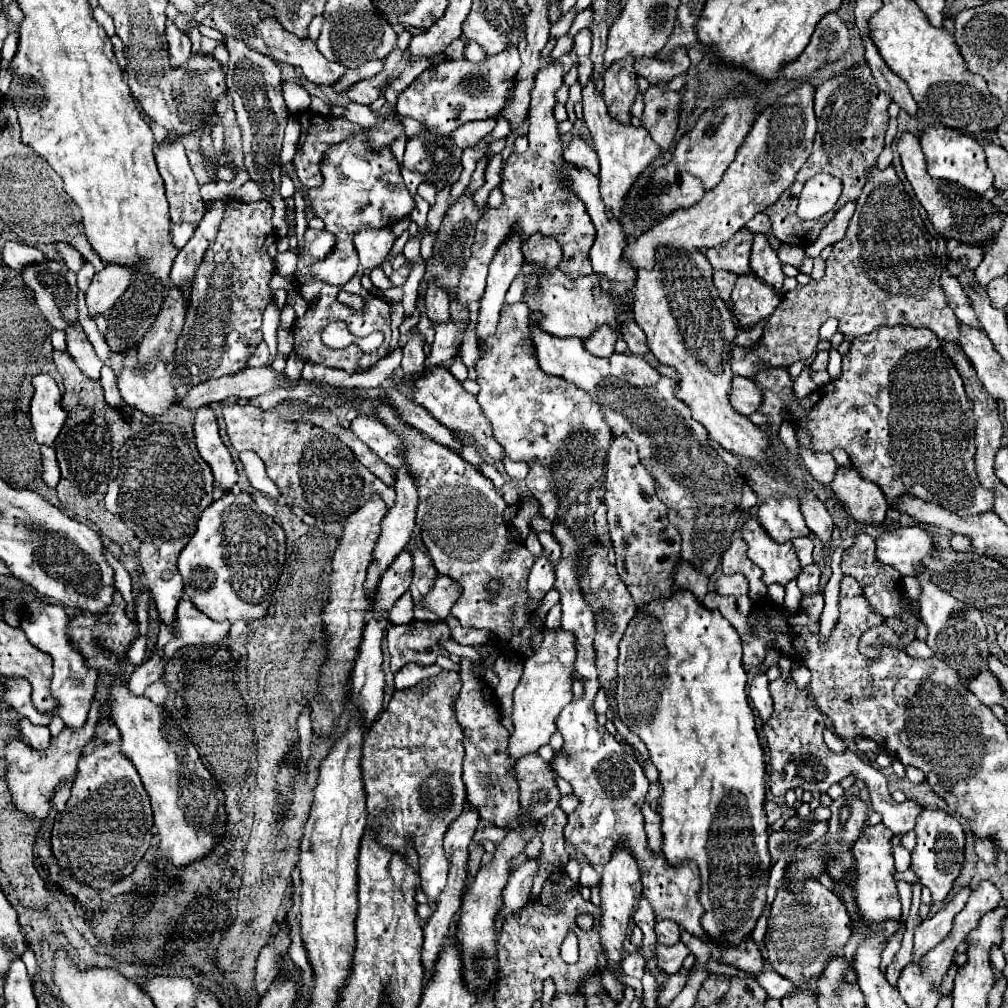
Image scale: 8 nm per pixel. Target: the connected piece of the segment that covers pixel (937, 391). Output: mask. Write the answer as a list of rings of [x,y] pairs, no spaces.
[[[895,325],[879,327],[869,335],[855,337],[851,341],[851,351],[843,357],[841,375],[827,385],[817,387],[815,393],[803,399],[793,393],[793,381],[787,367],[759,369],[753,381],[759,383],[763,391],[763,403],[759,411],[767,417],[767,423],[763,425],[767,431],[779,433],[783,425],[783,413],[787,409],[791,423],[797,429],[811,433],[813,451],[831,453],[839,443],[839,447],[849,453],[859,475],[881,487],[891,507],[897,505],[899,495],[909,493],[927,503],[941,505],[943,509],[961,517],[991,511],[993,493],[979,487],[975,475],[973,403],[965,395],[963,381],[949,355],[941,349],[941,343],[933,331]]]

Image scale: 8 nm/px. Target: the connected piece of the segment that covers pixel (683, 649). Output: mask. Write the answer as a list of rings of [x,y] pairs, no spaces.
[[[673,591],[673,595],[655,599],[649,605],[643,605],[637,609],[635,617],[627,625],[627,631],[619,643],[619,659],[617,659],[617,689],[615,689],[615,701],[617,701],[617,711],[621,721],[637,733],[649,753],[653,765],[659,769],[659,781],[663,787],[663,797],[659,801],[659,813],[661,813],[661,833],[663,833],[663,855],[667,863],[677,865],[683,859],[693,859],[699,865],[701,871],[701,903],[705,907],[705,917],[703,917],[703,929],[713,937],[725,943],[739,943],[741,937],[753,931],[763,907],[765,907],[765,889],[767,889],[767,879],[769,879],[769,851],[767,851],[767,817],[763,811],[765,803],[765,755],[763,747],[759,743],[757,731],[755,731],[755,715],[747,703],[747,675],[741,663],[741,635],[719,615],[719,611],[711,611],[695,599],[695,595],[689,595],[689,591]]]

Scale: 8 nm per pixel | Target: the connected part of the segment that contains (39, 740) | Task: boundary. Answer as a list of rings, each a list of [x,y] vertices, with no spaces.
[[[23,717],[19,723],[19,731],[25,737],[25,741],[29,741],[29,745],[33,749],[45,749],[49,745],[49,739],[51,739],[49,727],[37,727],[29,719]]]

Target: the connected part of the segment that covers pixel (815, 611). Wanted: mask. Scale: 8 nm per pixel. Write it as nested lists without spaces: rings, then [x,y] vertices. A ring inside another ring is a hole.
[[[816,593],[815,595],[811,595],[811,597],[803,597],[801,599],[801,607],[809,611],[811,619],[819,619],[819,615],[821,615],[824,607],[824,594]]]

